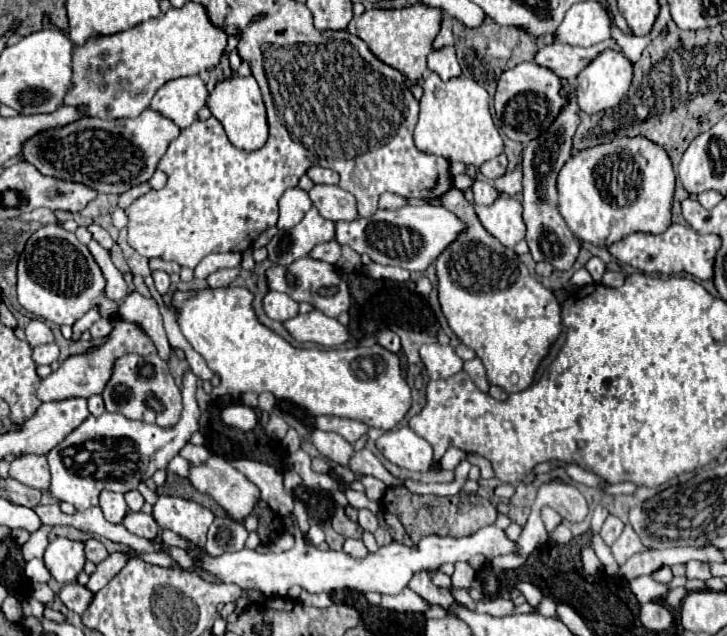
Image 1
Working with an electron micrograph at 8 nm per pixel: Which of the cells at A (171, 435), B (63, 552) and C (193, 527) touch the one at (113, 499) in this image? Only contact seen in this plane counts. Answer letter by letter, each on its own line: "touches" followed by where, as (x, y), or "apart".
A: touches (108, 490)
B: apart
C: apart

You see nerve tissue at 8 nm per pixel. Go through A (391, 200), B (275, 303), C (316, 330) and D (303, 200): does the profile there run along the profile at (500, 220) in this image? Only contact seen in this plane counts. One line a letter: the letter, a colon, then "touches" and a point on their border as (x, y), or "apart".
A: apart
B: apart
C: apart
D: apart

